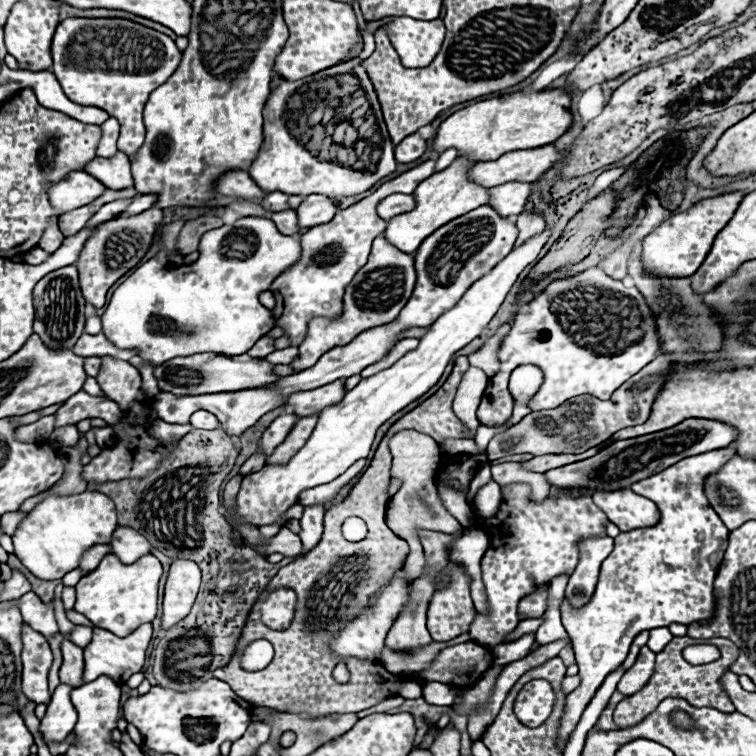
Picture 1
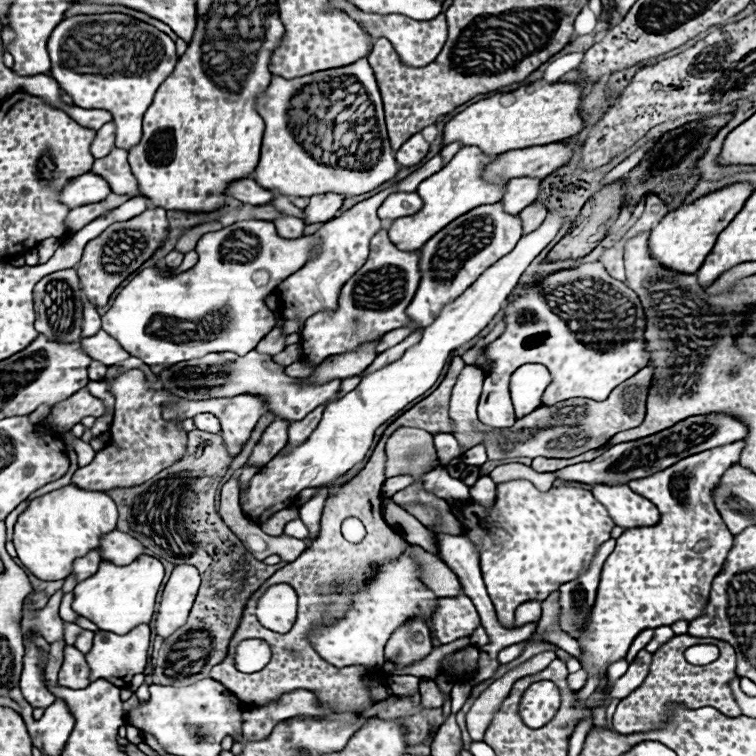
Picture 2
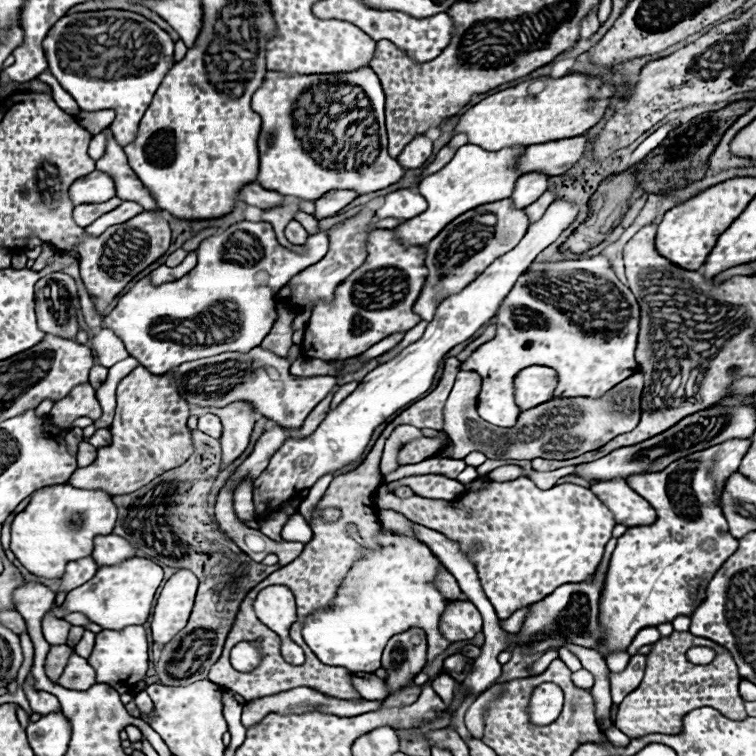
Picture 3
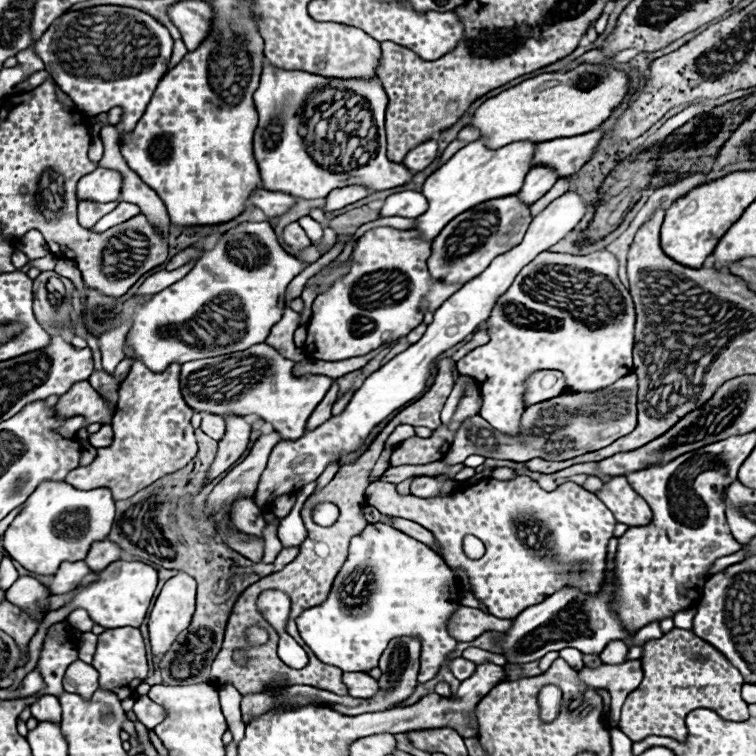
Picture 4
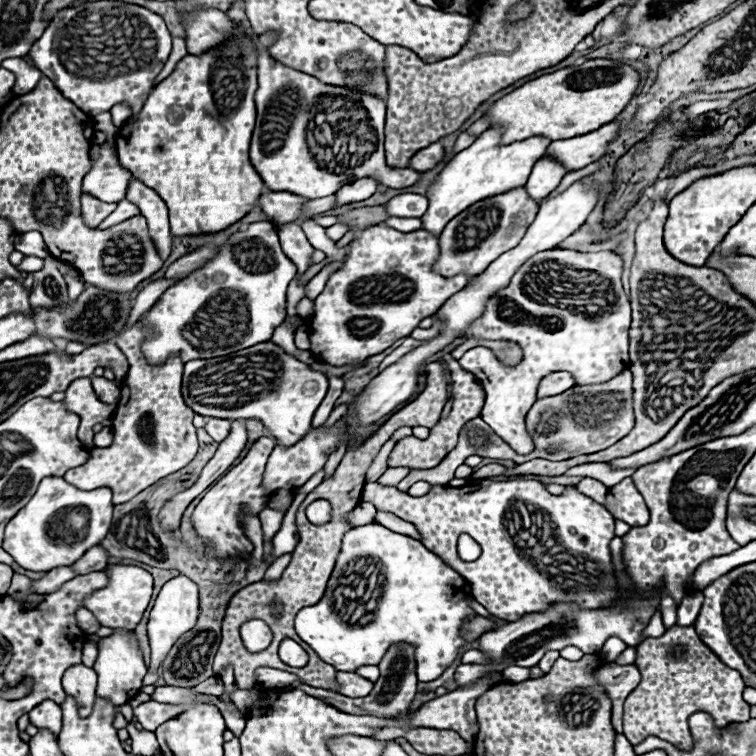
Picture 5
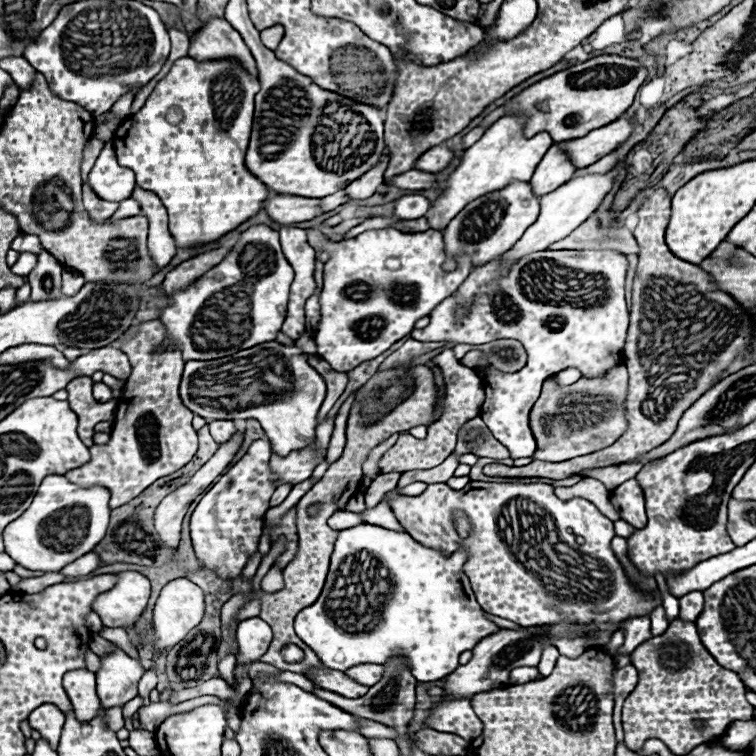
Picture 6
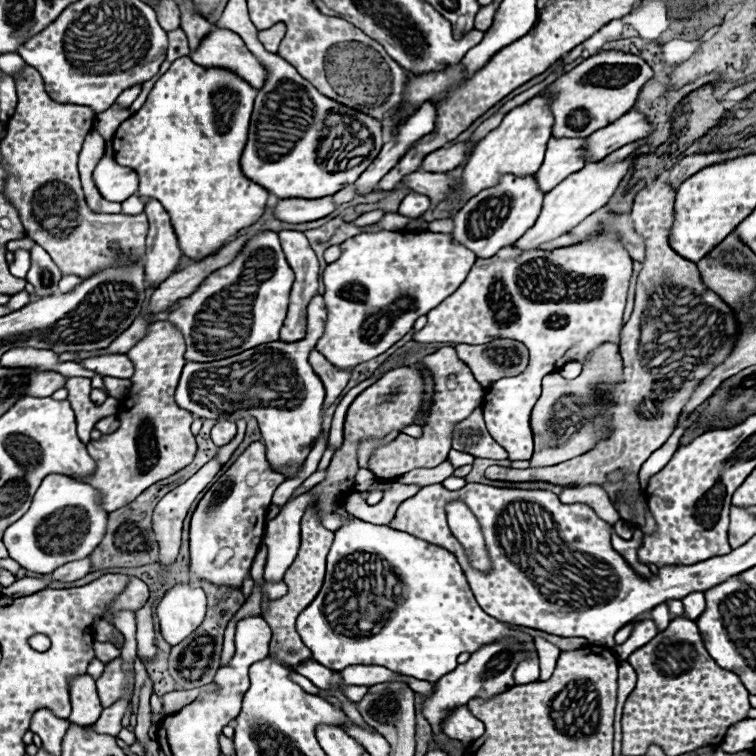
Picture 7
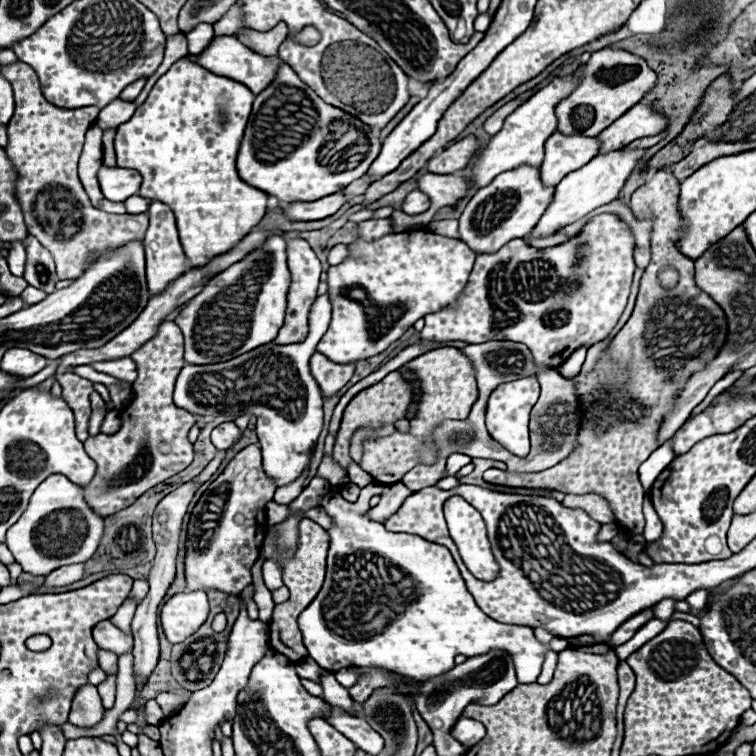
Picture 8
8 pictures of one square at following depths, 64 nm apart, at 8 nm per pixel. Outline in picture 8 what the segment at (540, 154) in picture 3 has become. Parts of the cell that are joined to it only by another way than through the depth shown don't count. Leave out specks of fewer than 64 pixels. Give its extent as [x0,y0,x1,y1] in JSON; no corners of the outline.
[596,104,666,154]

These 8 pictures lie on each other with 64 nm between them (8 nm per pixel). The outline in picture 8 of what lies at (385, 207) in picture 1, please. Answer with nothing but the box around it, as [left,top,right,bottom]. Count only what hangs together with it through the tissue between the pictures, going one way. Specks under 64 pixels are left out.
[402,192,430,216]

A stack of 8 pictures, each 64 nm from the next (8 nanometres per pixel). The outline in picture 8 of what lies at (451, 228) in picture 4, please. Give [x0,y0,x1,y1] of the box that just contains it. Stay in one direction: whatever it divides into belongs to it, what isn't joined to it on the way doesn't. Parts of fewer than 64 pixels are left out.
[458,168,554,254]

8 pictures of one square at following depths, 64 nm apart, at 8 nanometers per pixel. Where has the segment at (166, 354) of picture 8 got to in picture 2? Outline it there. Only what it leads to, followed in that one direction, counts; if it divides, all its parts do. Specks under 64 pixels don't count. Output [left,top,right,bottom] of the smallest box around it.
[72,370,186,490]

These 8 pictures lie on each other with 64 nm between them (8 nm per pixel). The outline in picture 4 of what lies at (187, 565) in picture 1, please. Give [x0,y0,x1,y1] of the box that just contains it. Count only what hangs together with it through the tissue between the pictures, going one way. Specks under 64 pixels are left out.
[148,572,196,658]

